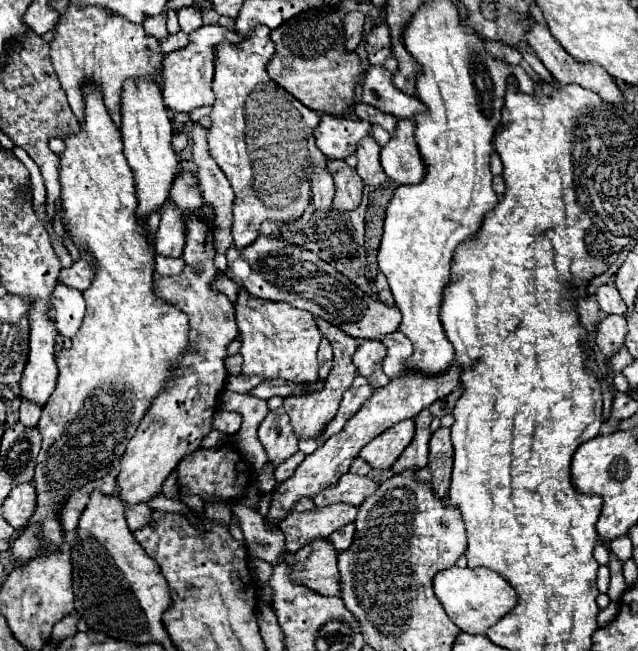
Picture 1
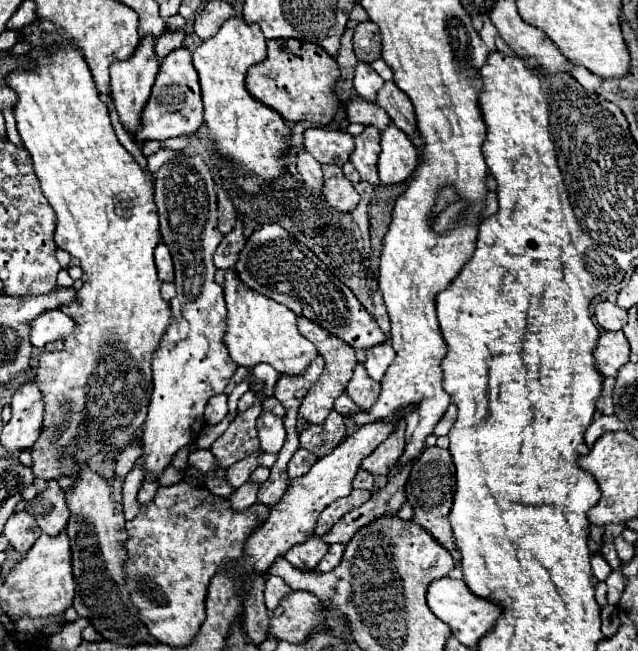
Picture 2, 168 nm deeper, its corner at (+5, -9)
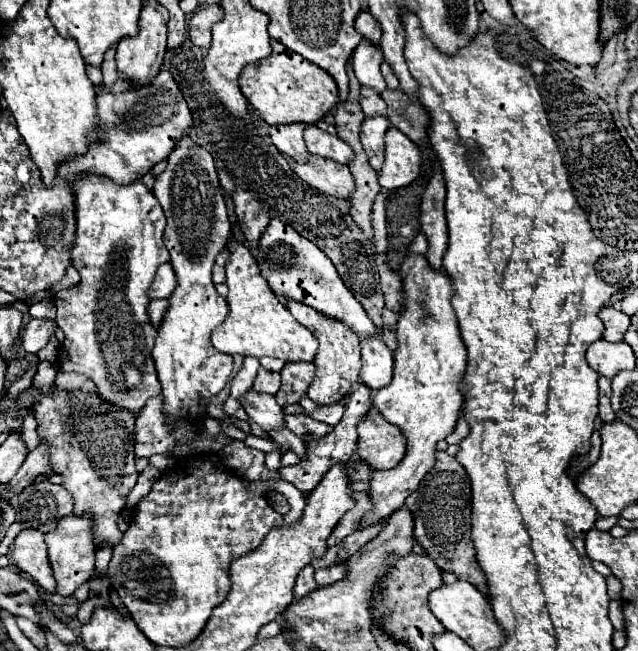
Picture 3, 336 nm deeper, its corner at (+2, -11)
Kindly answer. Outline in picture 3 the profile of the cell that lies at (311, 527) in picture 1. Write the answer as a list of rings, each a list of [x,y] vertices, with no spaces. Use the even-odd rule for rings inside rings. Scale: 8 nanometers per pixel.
[[[306,565],[306,567],[298,573],[298,577],[296,577],[296,585],[294,585],[294,595],[296,595],[296,599],[300,599],[300,597],[304,597],[306,593],[314,591],[314,587],[316,587],[314,567],[312,567],[312,565]]]

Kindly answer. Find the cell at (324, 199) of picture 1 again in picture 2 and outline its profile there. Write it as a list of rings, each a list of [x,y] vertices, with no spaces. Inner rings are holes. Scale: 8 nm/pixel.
[[[301,149],[301,151],[297,153],[297,171],[301,173],[301,177],[303,177],[303,181],[309,185],[309,189],[321,191],[321,185],[323,185],[321,163],[315,161],[305,149]]]

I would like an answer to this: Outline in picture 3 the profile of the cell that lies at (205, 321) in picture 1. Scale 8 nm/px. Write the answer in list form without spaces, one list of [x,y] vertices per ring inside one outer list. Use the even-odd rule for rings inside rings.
[[[190,137],[182,139],[168,155],[168,167],[156,177],[154,195],[168,221],[164,245],[170,251],[178,287],[170,295],[170,307],[158,327],[152,357],[162,385],[162,413],[168,423],[176,423],[178,419],[204,417],[210,401],[232,375],[232,357],[216,351],[210,341],[210,333],[228,317],[228,303],[214,289],[212,265],[216,255],[226,247],[232,229],[214,159]]]

